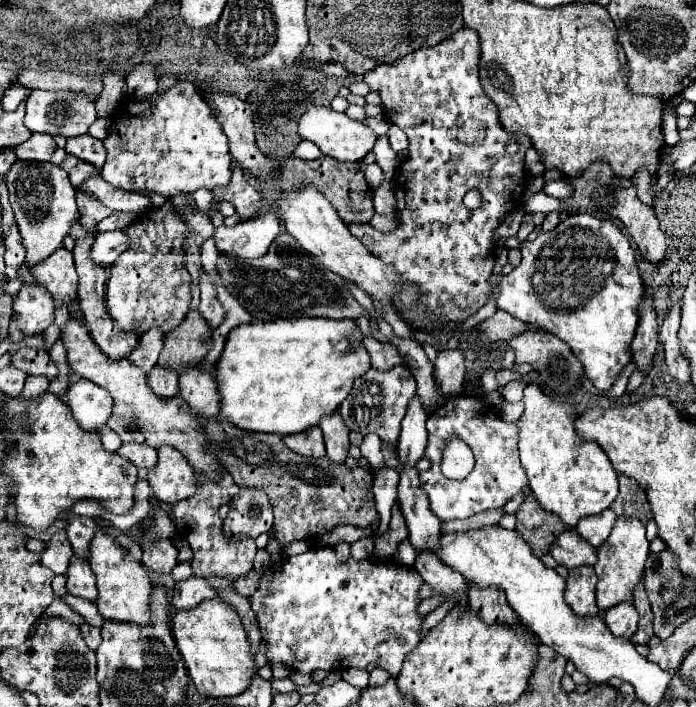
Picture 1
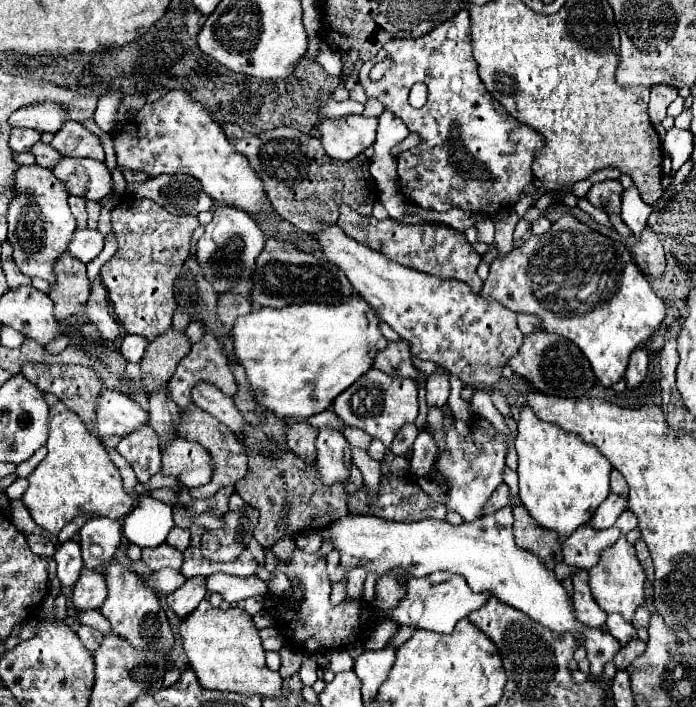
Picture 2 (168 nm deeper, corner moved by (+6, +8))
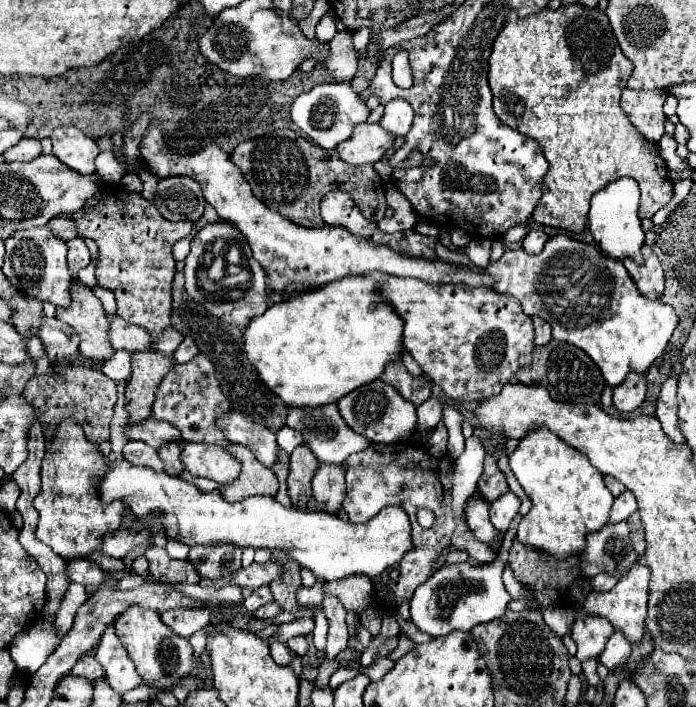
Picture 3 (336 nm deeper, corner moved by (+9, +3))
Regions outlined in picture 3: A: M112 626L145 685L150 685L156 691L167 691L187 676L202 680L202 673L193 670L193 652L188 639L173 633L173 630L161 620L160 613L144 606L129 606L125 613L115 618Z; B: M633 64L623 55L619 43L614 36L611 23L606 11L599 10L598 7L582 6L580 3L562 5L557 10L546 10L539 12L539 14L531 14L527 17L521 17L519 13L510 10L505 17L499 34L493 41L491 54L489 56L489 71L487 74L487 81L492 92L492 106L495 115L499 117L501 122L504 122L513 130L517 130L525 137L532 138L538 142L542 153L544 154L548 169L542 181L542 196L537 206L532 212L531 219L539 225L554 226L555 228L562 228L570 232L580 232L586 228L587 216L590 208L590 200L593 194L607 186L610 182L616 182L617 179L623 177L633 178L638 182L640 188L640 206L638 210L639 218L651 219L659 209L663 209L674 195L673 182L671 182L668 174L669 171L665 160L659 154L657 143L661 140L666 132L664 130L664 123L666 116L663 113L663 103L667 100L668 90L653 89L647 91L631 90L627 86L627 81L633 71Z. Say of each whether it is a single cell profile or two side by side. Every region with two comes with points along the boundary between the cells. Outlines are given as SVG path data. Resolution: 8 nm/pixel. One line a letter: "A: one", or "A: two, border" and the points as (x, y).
A: one
B: two, border (627, 87), (619, 98), (620, 107), (629, 118), (631, 124), (642, 135), (656, 143)

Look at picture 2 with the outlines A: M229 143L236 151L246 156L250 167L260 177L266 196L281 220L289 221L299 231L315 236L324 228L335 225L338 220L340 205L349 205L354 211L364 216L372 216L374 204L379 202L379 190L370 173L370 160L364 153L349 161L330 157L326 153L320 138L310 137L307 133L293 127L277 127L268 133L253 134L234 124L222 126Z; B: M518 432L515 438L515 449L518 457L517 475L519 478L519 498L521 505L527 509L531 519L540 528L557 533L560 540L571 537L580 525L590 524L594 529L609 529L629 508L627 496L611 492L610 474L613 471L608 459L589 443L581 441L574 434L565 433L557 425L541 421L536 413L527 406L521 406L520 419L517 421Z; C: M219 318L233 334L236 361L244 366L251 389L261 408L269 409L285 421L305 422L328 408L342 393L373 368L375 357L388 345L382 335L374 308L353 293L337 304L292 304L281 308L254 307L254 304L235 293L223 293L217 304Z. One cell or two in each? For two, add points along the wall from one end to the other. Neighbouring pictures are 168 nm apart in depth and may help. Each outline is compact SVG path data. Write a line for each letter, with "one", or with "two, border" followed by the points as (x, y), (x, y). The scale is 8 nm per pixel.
A: one
B: two, border (611, 492), (592, 513), (589, 520), (590, 523)
C: two, border (254, 307), (250, 312), (238, 316), (231, 329)

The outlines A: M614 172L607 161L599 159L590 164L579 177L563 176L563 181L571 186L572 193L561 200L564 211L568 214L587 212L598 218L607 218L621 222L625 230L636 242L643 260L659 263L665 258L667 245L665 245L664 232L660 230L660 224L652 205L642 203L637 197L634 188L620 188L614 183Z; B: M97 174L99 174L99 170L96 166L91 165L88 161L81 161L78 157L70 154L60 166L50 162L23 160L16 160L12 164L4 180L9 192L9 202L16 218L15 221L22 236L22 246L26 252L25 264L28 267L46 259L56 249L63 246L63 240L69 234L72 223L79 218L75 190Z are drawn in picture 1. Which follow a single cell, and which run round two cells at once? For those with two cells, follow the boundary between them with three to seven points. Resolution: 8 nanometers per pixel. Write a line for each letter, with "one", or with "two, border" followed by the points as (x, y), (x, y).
A: one
B: two, border (58, 166), (65, 172), (69, 183), (75, 189)

